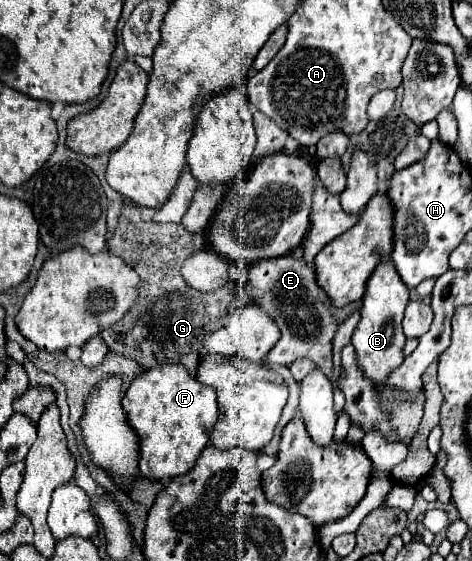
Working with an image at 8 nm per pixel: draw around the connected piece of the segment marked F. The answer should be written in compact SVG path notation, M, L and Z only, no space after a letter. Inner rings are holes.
M161 365L135 377L121 401L141 441L139 473L149 479L173 479L193 469L219 419L215 391L187 373L183 365Z

